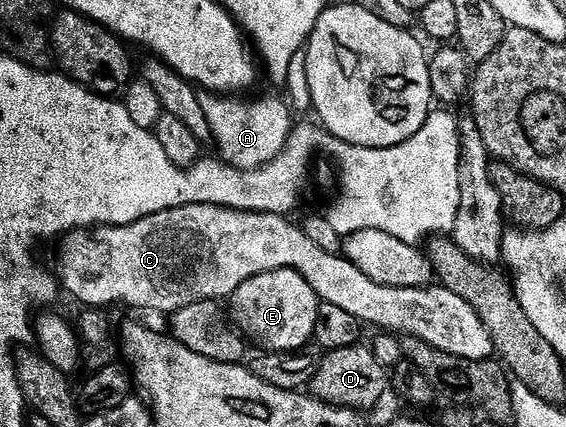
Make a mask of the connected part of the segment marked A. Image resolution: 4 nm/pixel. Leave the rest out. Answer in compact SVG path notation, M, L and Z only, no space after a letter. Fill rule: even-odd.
M205 97L201 104L211 125L212 140L221 146L220 158L241 171L253 171L279 157L287 145L295 119L289 116L288 105L277 99L245 98L249 97Z

